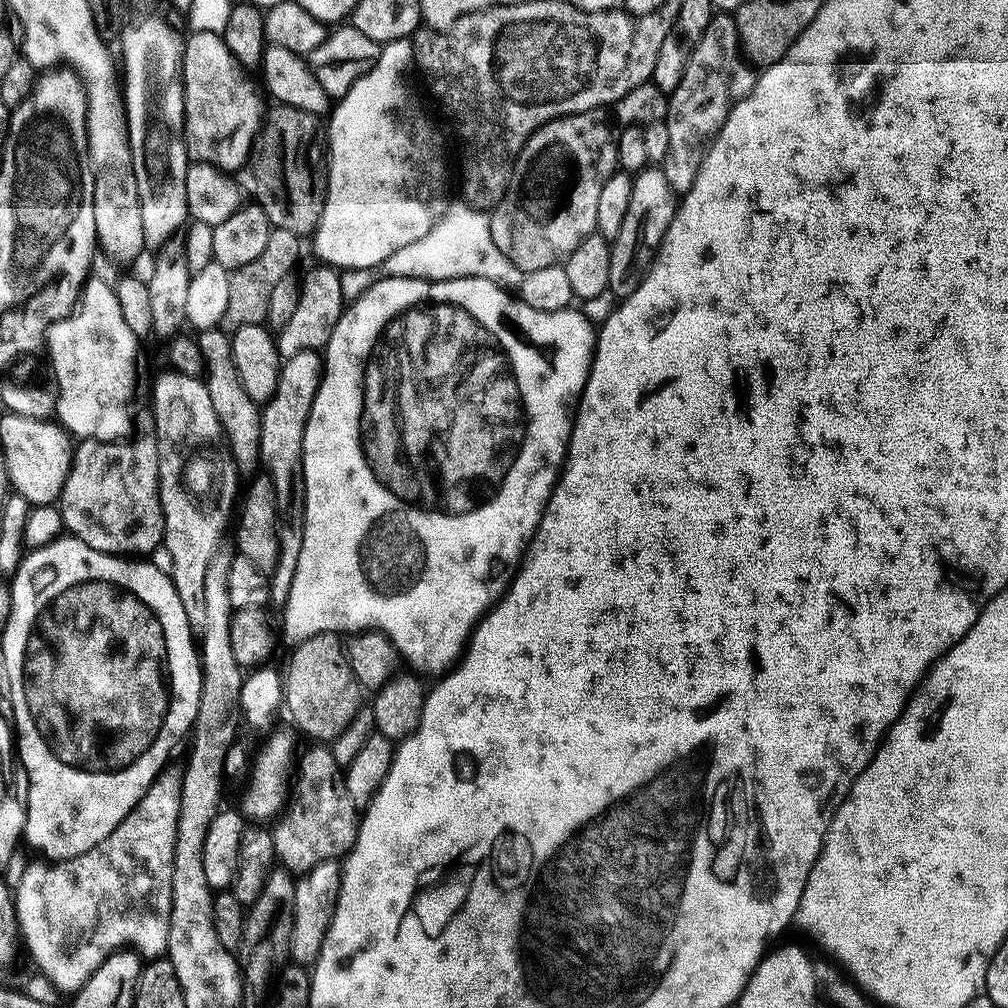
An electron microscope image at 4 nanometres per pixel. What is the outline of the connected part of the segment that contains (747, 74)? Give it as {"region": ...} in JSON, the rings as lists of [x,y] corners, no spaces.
{"region":[[[728,14],[713,15],[702,38],[698,38],[698,46],[694,46],[694,54],[690,54],[690,62],[686,62],[682,82],[678,82],[678,86],[668,96],[668,112],[663,121],[667,132],[670,133],[670,150],[666,150],[662,167],[666,182],[670,182],[673,192],[677,194],[688,192],[690,186],[694,186],[694,178],[698,178],[698,170],[706,158],[708,148],[716,141],[716,136],[722,130],[730,110],[734,110],[738,101],[746,99],[752,92],[754,72],[746,63],[739,45],[735,19]]]}

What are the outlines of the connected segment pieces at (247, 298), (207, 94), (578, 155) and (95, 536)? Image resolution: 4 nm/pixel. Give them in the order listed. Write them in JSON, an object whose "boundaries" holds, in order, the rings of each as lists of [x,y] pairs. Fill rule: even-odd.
{"boundaries":[[[[272,228],[266,238],[266,246],[263,247],[262,254],[258,254],[254,262],[246,262],[246,266],[235,269],[229,275],[230,296],[226,298],[226,310],[222,321],[225,329],[235,330],[242,326],[264,324],[267,321],[270,293],[279,279],[293,271],[294,260],[300,254],[300,244],[302,244],[301,237],[290,234],[290,230]]],[[[192,32],[192,33],[191,33],[191,35],[189,35],[189,37],[187,37],[187,39],[185,39],[185,40],[184,40],[184,61],[183,61],[183,62],[182,62],[182,70],[183,70],[183,71],[184,71],[184,145],[186,145],[186,146],[187,146],[187,147],[188,147],[188,155],[189,155],[189,157],[191,157],[191,159],[192,159],[192,160],[193,160],[193,161],[196,161],[196,162],[199,162],[199,163],[202,163],[202,164],[212,164],[212,165],[214,165],[214,166],[215,166],[215,167],[216,167],[216,168],[218,168],[218,169],[220,169],[220,171],[222,171],[222,172],[226,172],[226,173],[229,173],[229,174],[232,174],[232,173],[235,173],[235,171],[234,171],[234,170],[235,170],[235,168],[240,168],[240,167],[242,167],[242,166],[243,166],[243,164],[244,164],[244,167],[245,167],[245,165],[247,165],[247,164],[248,164],[248,163],[249,163],[249,160],[250,160],[250,157],[251,157],[251,155],[252,155],[252,143],[254,143],[254,142],[255,142],[255,141],[256,141],[256,136],[257,136],[257,135],[258,135],[258,133],[260,133],[260,126],[261,126],[261,123],[262,123],[262,121],[263,121],[263,118],[264,118],[264,113],[265,113],[265,111],[266,111],[266,103],[265,103],[265,104],[264,104],[264,100],[265,100],[265,97],[264,97],[264,96],[263,96],[263,95],[262,95],[262,92],[261,92],[261,89],[260,89],[260,88],[259,88],[259,87],[258,87],[258,84],[257,84],[257,88],[258,88],[258,89],[256,89],[256,84],[255,84],[255,82],[254,82],[254,81],[252,81],[252,80],[251,80],[251,78],[250,78],[250,77],[248,77],[248,76],[247,76],[247,74],[246,74],[246,73],[244,73],[244,71],[246,71],[246,68],[245,68],[245,65],[244,65],[244,64],[243,64],[243,63],[241,63],[241,61],[239,61],[239,60],[237,60],[237,58],[236,58],[236,55],[235,55],[235,54],[233,54],[233,53],[232,53],[232,51],[231,51],[231,50],[230,50],[230,49],[228,49],[228,48],[227,48],[227,46],[226,46],[226,45],[225,45],[225,44],[224,44],[224,41],[223,41],[223,39],[221,39],[221,37],[220,37],[220,36],[219,36],[219,35],[217,35],[217,33],[215,33],[215,32]]],[[[600,110],[574,112],[543,124],[524,144],[512,165],[508,189],[490,212],[494,246],[521,273],[560,264],[578,242],[596,232],[602,186],[617,171],[617,133]]],[[[84,438],[75,445],[72,465],[66,474],[66,482],[58,501],[65,529],[86,542],[86,546],[99,552],[108,552],[111,556],[136,558],[141,554],[149,554],[164,538],[164,515],[160,505],[156,457],[150,454],[149,441],[148,444],[144,440],[136,440],[133,444],[115,444],[112,440],[100,439]]]]}

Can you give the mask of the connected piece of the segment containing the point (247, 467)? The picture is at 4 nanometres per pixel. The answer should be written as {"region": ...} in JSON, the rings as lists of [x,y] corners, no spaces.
{"region":[[[217,326],[203,329],[199,333],[198,339],[200,341],[200,353],[204,355],[203,382],[208,388],[210,402],[214,405],[214,414],[218,414],[220,430],[223,439],[226,441],[227,455],[228,452],[232,455],[232,460],[236,463],[238,471],[248,472],[247,474],[255,473],[261,463],[261,405],[256,404],[250,398],[250,394],[246,394],[246,390],[238,378],[238,370],[234,366],[231,335],[223,327]]]}

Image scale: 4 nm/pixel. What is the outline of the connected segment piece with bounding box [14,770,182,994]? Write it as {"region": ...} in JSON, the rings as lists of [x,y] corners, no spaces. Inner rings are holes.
{"region":[[[165,770],[157,776],[156,781],[146,790],[146,794],[126,814],[126,818],[118,825],[108,837],[98,842],[90,850],[67,859],[53,859],[48,864],[28,864],[20,881],[14,884],[14,899],[16,901],[16,917],[20,923],[20,935],[23,947],[32,955],[32,960],[37,964],[38,972],[46,977],[56,988],[57,993],[74,994],[106,962],[106,958],[114,952],[131,950],[141,958],[160,958],[167,953],[168,935],[170,934],[172,918],[172,875],[174,874],[174,852],[176,850],[176,831],[178,830],[178,816],[180,814],[180,783],[181,777],[176,776],[171,770]]]}

